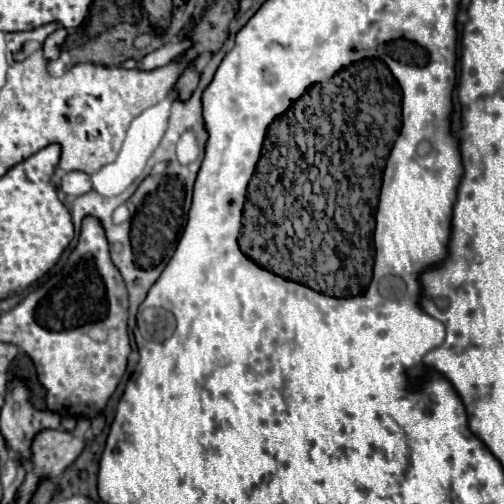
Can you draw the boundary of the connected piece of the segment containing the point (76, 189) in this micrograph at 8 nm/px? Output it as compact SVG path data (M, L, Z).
M68 172L60 180L60 190L64 194L70 194L70 196L82 196L88 190L92 190L90 176L84 172Z

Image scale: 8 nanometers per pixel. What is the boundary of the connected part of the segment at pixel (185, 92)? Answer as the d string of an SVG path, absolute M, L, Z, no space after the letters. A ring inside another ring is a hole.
M188 68L188 70L182 74L182 78L178 80L178 84L174 86L174 90L178 92L178 98L180 98L180 100L188 100L196 86L198 86L198 74Z

